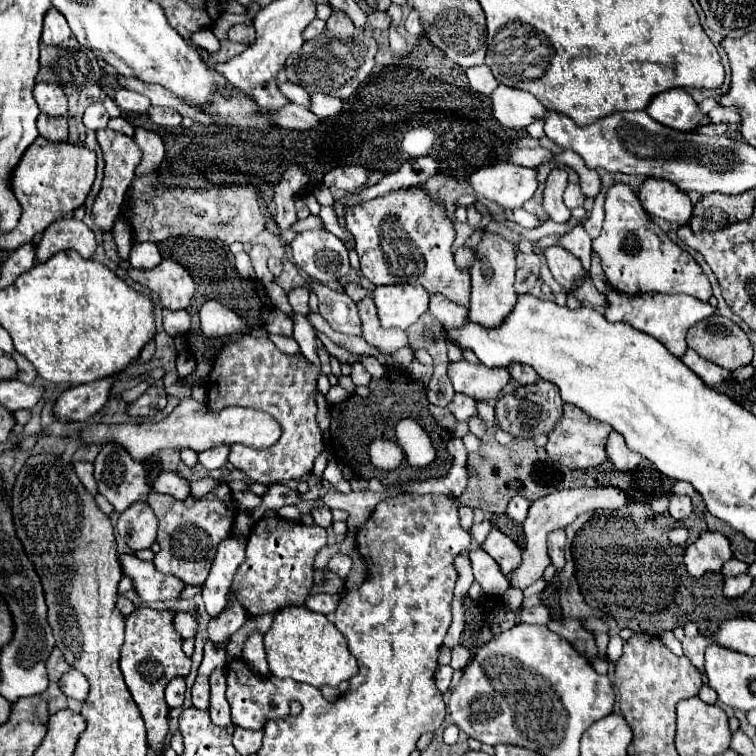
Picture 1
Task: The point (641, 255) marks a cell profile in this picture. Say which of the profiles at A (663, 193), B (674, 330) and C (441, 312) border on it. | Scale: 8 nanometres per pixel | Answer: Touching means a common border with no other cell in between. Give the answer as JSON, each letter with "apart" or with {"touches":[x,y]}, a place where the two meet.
{"A":{"touches":[644,207]},"B":{"touches":[659,293]},"C":"apart"}

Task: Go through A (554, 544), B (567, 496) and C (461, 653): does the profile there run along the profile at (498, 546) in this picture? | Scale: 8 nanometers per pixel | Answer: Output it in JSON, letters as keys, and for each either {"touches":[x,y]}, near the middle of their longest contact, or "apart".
{"A":"apart","B":{"touches":[519,564]},"C":"apart"}

